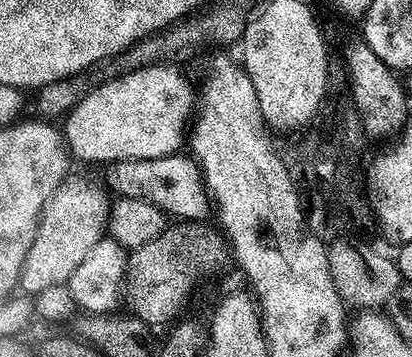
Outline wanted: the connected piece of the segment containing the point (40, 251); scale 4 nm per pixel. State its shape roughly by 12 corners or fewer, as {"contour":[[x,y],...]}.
{"contour":[[65,177],[25,265],[34,295],[68,282],[104,236],[110,198]]}

